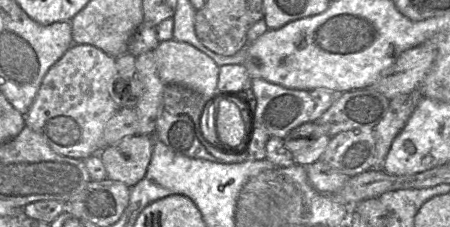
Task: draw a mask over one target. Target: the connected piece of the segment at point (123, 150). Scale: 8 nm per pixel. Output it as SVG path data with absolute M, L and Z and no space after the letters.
M135 134L106 146L99 152L99 156L109 179L132 187L144 178L152 152L151 137Z

